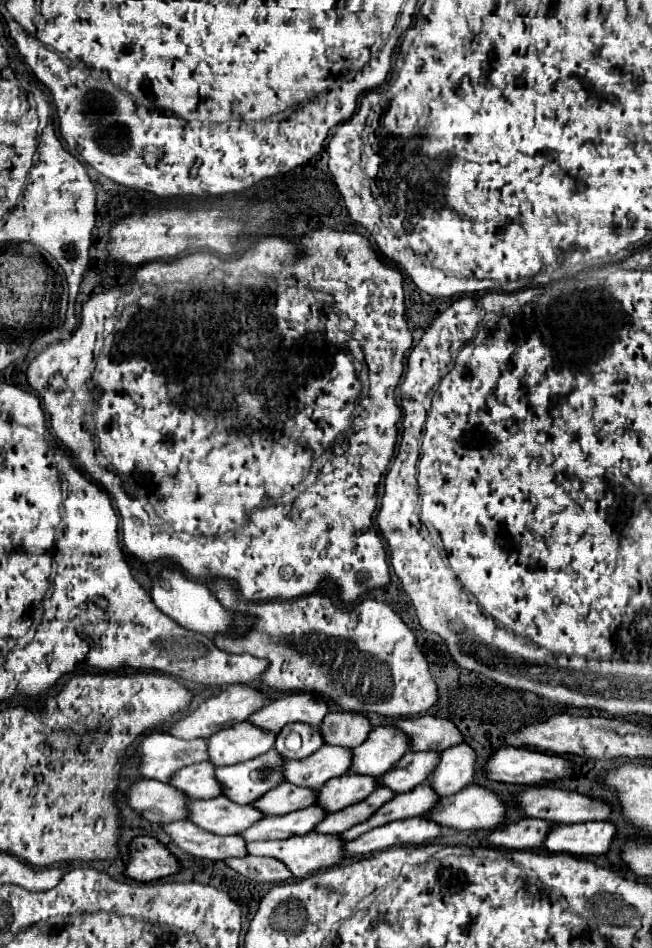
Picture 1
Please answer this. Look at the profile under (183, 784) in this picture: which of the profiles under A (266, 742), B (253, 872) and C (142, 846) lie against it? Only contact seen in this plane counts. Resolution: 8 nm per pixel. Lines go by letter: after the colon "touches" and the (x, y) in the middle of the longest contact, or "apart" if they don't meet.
A: touches (210, 763)
B: apart
C: apart

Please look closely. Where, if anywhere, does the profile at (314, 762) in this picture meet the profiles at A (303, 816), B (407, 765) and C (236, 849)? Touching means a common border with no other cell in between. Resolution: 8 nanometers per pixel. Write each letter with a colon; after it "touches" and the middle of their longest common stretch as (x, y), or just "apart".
A: apart
B: apart
C: apart

